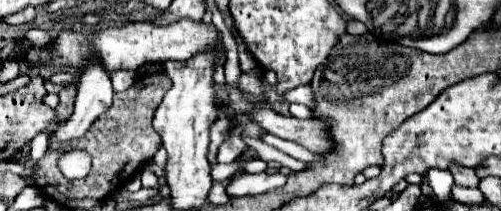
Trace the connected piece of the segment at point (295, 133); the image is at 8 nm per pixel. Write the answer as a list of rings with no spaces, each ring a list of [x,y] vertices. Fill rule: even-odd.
[[[255,107],[247,113],[235,115],[235,127],[245,129],[245,125],[249,123],[257,123],[265,131],[281,139],[295,141],[313,153],[329,153],[329,137],[325,137],[325,125],[321,125],[321,121],[285,117],[269,107],[265,109]]]

